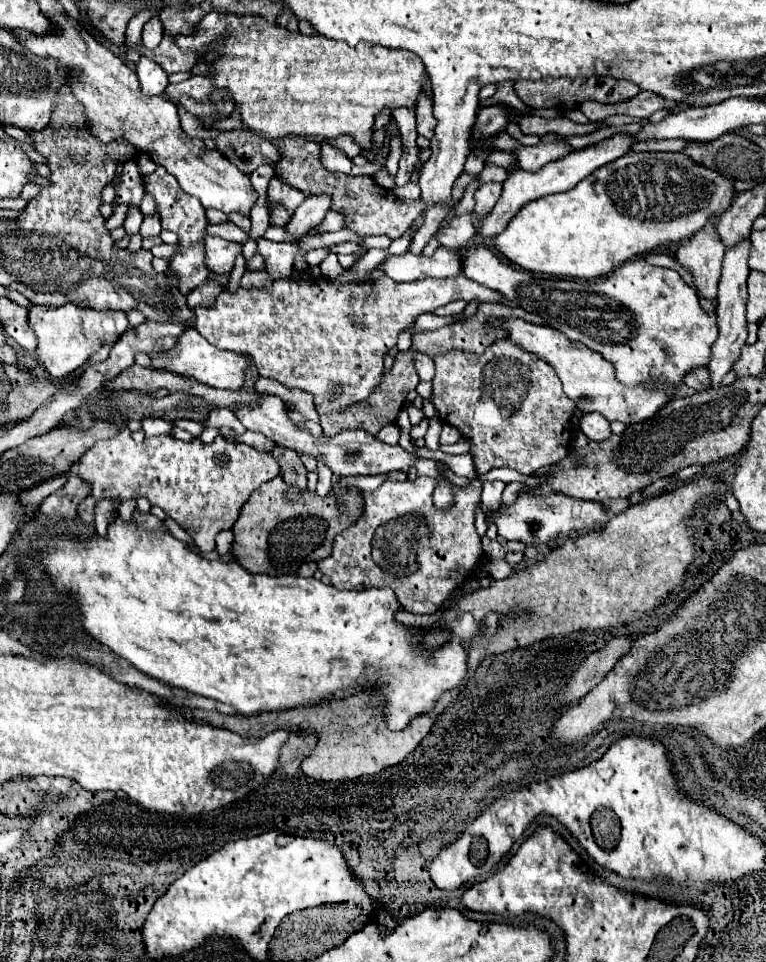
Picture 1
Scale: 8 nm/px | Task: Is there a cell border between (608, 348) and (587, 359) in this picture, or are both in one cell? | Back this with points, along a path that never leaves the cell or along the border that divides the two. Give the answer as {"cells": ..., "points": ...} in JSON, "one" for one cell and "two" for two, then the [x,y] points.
{"cells":"two","points":[[569,339],[570,341],[584,344],[592,349],[592,351],[600,353],[606,361],[609,361],[609,364],[614,366],[616,376]]}

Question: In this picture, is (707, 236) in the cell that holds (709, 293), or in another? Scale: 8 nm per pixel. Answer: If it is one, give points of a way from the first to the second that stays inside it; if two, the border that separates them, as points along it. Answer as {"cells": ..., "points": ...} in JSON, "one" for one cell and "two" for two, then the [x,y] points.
{"cells":"one","points":[[712,279]]}

